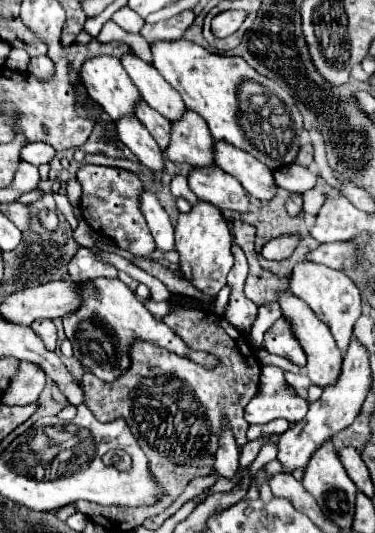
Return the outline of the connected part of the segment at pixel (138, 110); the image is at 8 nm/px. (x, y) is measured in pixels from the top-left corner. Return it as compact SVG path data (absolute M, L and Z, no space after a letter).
M140 100L140 104L134 104L134 114L154 136L158 146L166 148L168 140L170 140L170 122L166 118L162 118L160 112L154 112L154 108L150 108L144 100Z

